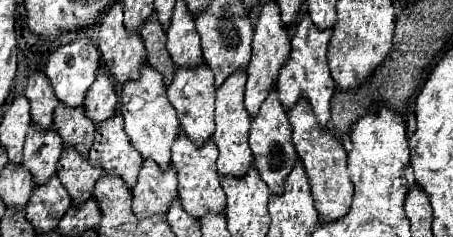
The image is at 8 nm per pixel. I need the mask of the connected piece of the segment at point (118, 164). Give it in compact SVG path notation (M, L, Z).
M113 114L109 122L97 126L95 142L89 150L89 162L93 166L103 166L105 172L121 176L129 188L135 186L143 158L133 150L133 144L123 130L121 114Z

